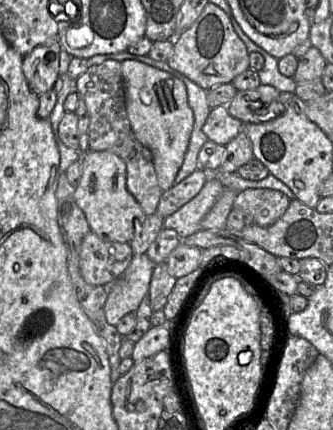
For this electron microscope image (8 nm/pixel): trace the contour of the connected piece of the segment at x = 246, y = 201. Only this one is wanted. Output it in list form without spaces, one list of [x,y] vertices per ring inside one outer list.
[[[249,188],[236,193],[233,208],[242,209],[261,227],[273,225],[287,210],[290,200],[282,192]]]

